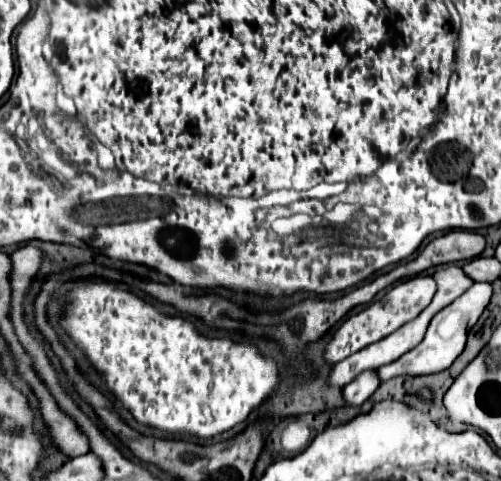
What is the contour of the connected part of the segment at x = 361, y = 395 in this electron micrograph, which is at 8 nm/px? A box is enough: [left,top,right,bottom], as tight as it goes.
[342,371,380,407]

